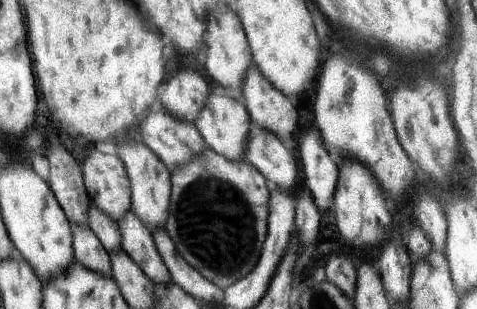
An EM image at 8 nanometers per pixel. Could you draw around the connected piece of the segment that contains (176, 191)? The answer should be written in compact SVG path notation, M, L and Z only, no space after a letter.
M206 147L201 154L185 166L178 166L171 173L171 190L168 219L165 231L178 253L202 277L226 289L246 277L258 263L267 236L270 185L267 179L248 161L227 160Z

